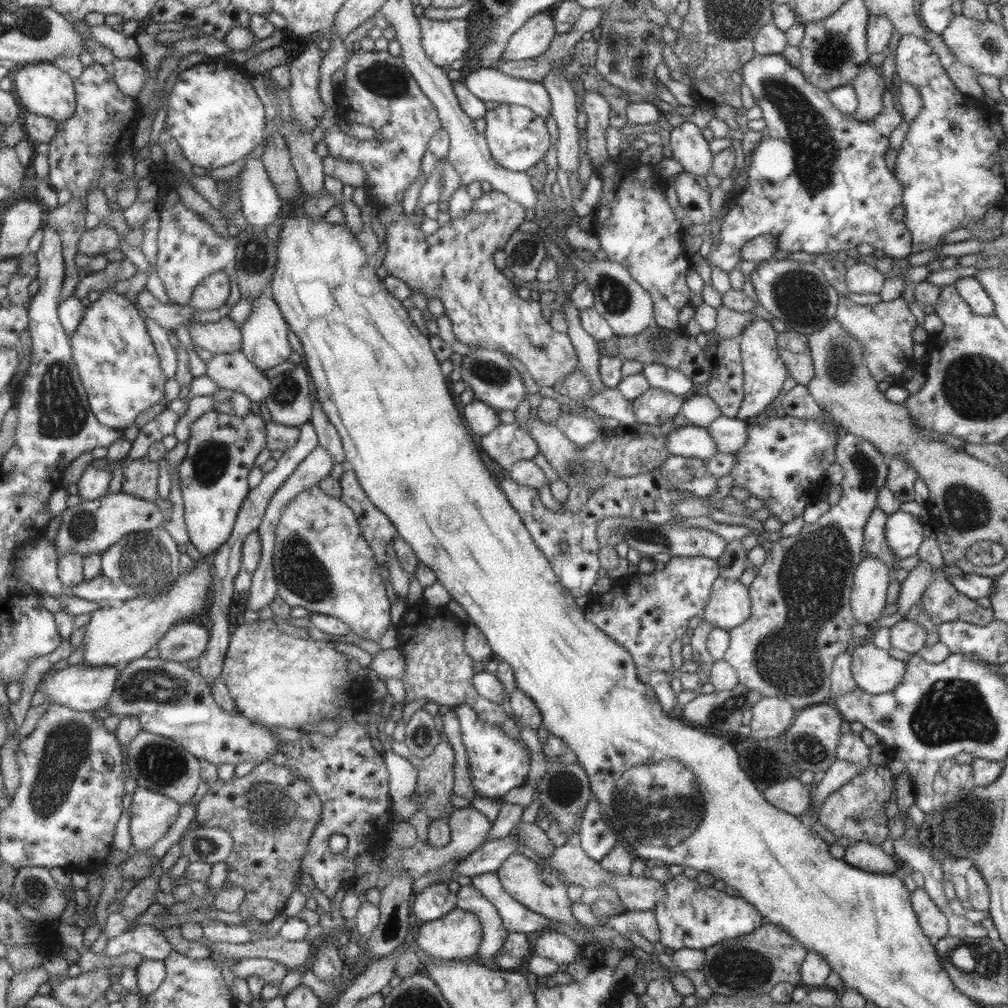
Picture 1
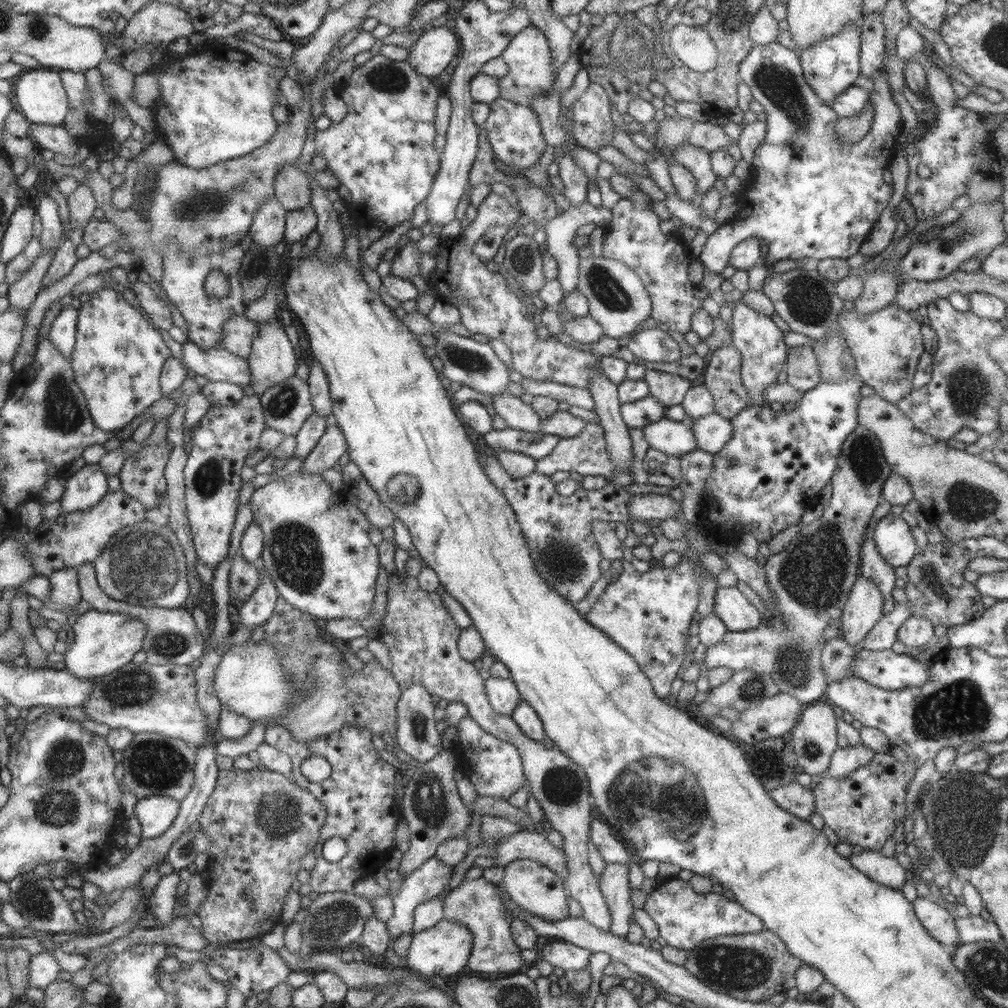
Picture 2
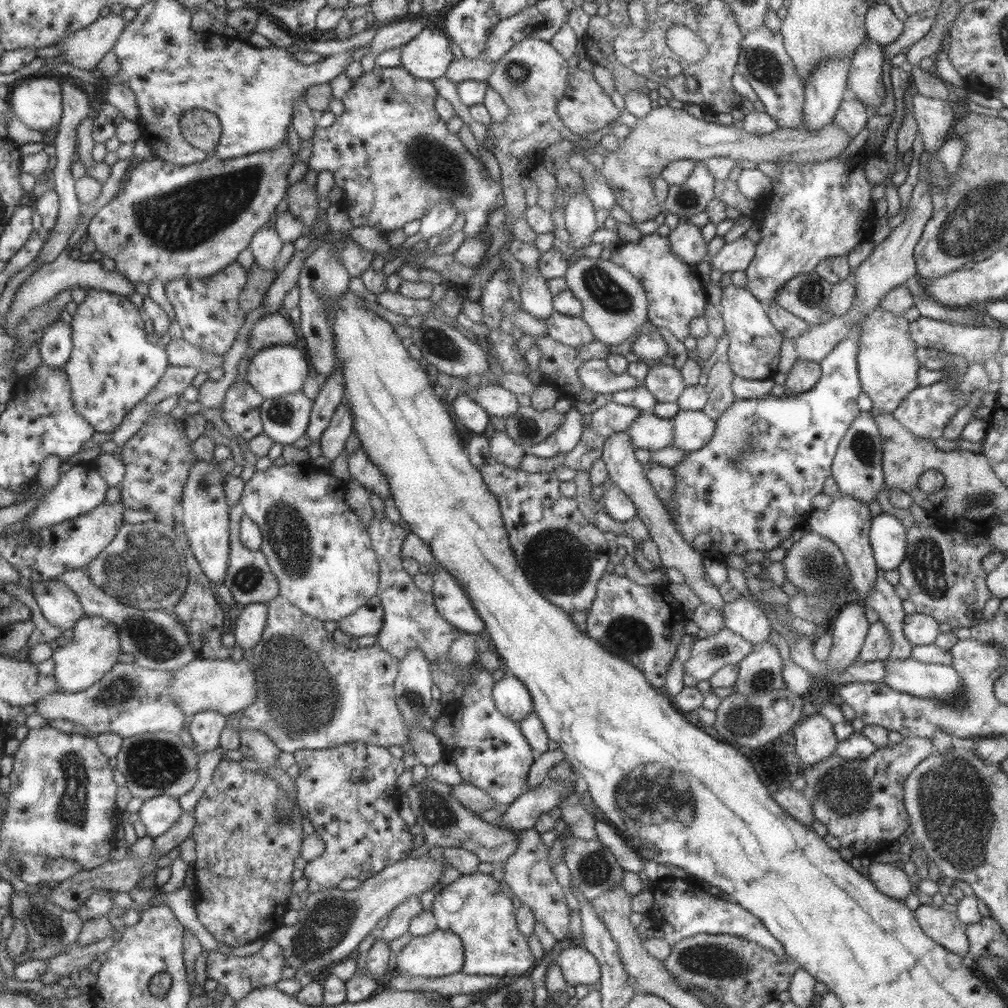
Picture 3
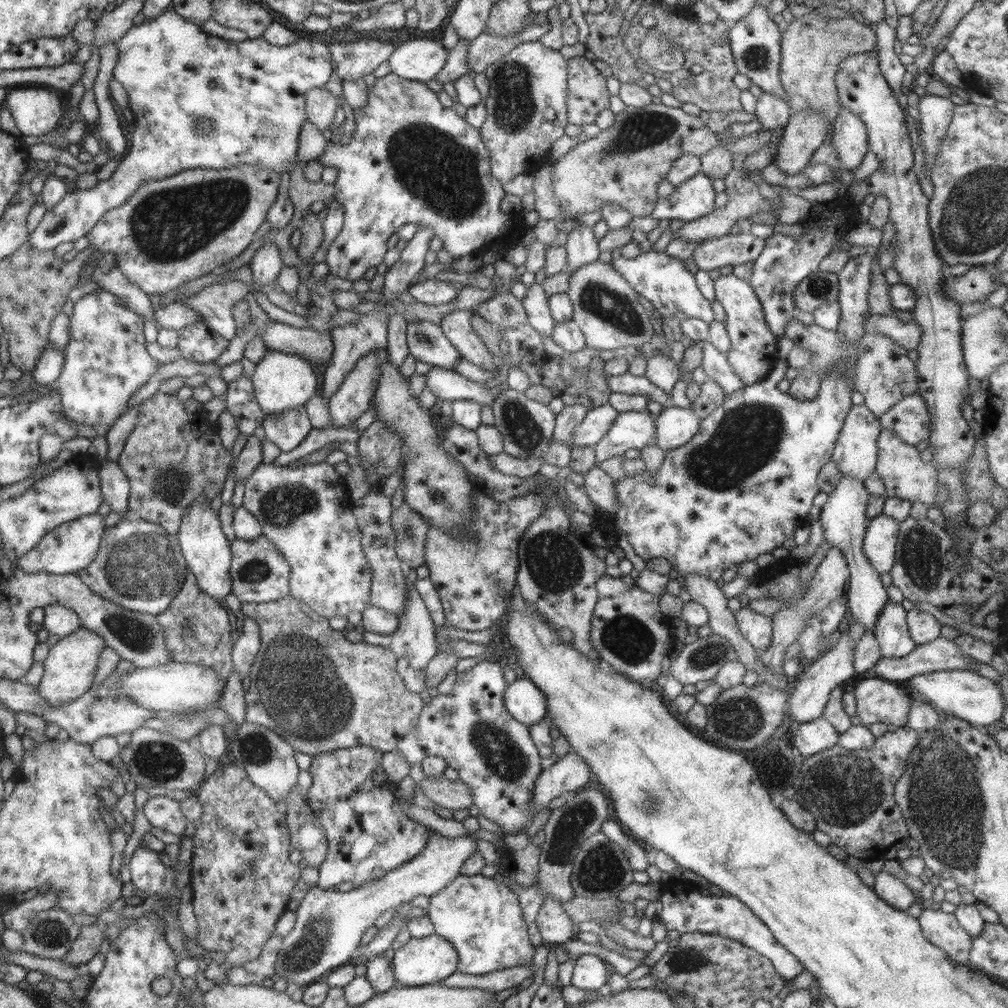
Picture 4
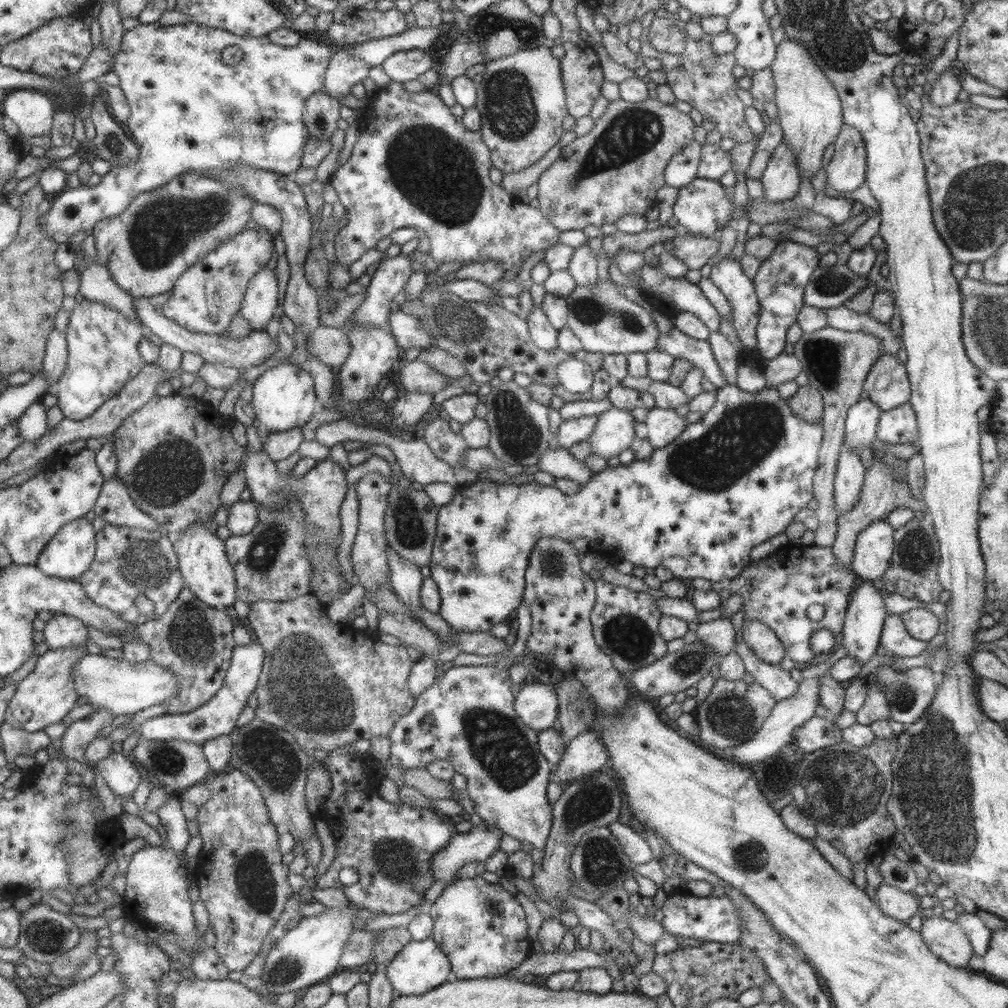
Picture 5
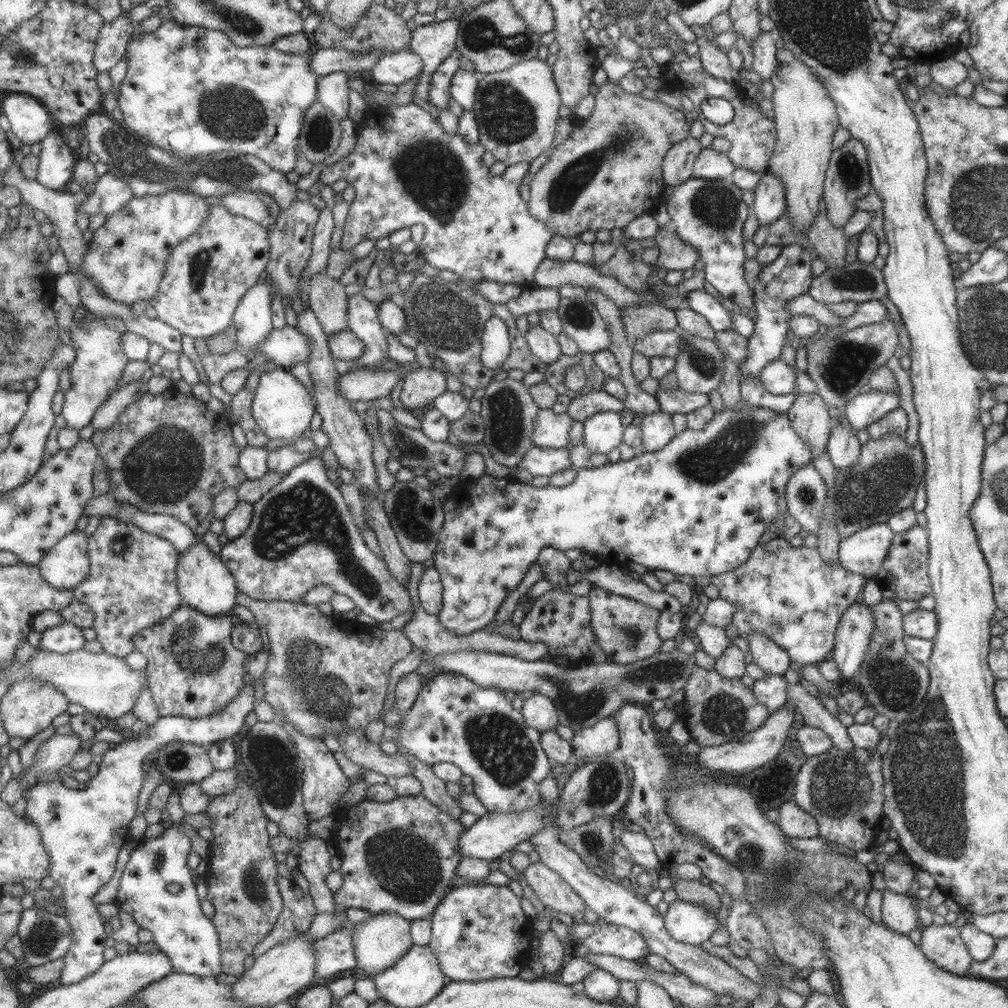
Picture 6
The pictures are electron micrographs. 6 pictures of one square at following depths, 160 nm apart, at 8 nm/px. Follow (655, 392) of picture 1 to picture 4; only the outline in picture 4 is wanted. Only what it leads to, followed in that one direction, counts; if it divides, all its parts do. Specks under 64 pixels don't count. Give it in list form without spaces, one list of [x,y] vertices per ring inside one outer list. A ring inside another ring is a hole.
[[[608,403],[586,412],[572,434],[573,446],[595,446],[607,434],[618,412]]]

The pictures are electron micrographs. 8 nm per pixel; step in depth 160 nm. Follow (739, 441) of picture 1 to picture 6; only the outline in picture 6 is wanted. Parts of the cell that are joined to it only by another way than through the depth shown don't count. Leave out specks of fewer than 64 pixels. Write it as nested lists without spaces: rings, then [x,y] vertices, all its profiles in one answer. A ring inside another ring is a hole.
[[[657,411],[641,414],[634,420],[640,428],[642,452],[655,452],[676,435],[669,413]]]

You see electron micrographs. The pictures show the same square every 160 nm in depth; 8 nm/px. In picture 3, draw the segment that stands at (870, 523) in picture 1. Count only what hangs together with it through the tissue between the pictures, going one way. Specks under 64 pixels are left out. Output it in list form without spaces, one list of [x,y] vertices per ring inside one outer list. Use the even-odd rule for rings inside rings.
[[[877,569],[872,587],[867,591],[862,602],[875,610],[878,620],[883,621],[890,632],[892,647],[888,656],[904,659],[910,656],[912,644],[906,641],[902,631],[902,622],[906,614],[901,608],[901,601],[894,586],[883,577],[883,571]]]

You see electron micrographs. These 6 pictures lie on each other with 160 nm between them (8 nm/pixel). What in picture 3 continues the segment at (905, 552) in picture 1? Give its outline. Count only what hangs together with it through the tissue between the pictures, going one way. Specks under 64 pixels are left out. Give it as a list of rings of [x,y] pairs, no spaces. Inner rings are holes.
[[[881,513],[871,519],[868,539],[876,568],[895,570],[907,548],[906,529],[895,517]]]

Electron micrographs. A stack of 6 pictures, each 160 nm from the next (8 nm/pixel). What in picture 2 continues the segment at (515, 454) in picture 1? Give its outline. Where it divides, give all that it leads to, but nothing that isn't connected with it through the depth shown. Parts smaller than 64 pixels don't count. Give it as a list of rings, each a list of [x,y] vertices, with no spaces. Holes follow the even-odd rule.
[[[506,427],[502,430],[489,430],[483,435],[483,440],[491,453],[497,450],[520,452],[539,460],[552,451],[559,437],[541,431],[523,432]]]

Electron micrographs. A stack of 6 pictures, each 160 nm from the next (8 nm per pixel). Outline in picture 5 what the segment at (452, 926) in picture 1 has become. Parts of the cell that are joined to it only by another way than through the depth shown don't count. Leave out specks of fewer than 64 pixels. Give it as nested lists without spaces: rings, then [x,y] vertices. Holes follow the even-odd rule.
[[[431,937],[420,941],[411,939],[404,944],[403,948],[400,948],[385,966],[384,974],[396,996],[422,995],[451,978],[448,956]]]

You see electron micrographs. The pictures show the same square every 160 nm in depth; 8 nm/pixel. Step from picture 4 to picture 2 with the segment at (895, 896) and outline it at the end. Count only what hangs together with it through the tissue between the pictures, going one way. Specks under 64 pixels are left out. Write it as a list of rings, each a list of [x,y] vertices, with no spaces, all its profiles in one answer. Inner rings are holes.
[[[864,850],[846,859],[853,868],[883,886],[901,890],[905,882],[905,869],[897,863],[895,857],[882,856],[879,851]]]

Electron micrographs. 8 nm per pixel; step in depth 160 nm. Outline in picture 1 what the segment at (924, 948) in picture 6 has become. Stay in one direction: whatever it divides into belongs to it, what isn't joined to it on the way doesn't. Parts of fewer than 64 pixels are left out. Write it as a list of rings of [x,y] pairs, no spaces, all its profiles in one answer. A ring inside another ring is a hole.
[[[916,886],[910,892],[910,903],[925,936],[934,941],[948,935],[946,916],[935,906],[923,887]]]

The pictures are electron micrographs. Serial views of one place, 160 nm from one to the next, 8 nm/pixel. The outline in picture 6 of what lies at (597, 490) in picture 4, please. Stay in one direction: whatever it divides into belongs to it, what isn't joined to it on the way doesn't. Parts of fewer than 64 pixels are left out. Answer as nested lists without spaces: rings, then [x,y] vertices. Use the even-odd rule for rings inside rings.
[[[533,445],[519,464],[531,476],[551,476],[572,466],[567,448],[541,448]]]

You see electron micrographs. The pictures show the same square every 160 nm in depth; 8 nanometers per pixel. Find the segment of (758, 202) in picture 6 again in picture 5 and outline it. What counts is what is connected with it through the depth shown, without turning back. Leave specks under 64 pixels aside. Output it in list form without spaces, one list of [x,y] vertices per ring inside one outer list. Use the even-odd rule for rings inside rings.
[[[779,143],[770,154],[760,178],[764,190],[761,198],[769,202],[796,198],[799,178],[794,152],[787,143]]]

